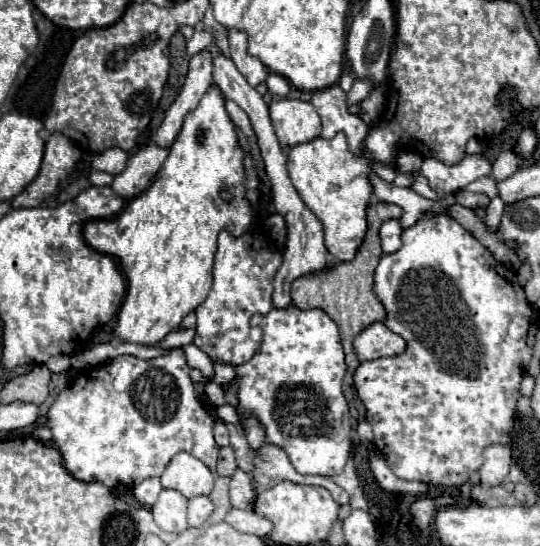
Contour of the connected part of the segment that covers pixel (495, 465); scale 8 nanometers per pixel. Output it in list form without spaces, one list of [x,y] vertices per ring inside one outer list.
[[[492,444],[484,450],[484,464],[480,468],[480,484],[486,488],[502,486],[512,464],[510,446]]]

